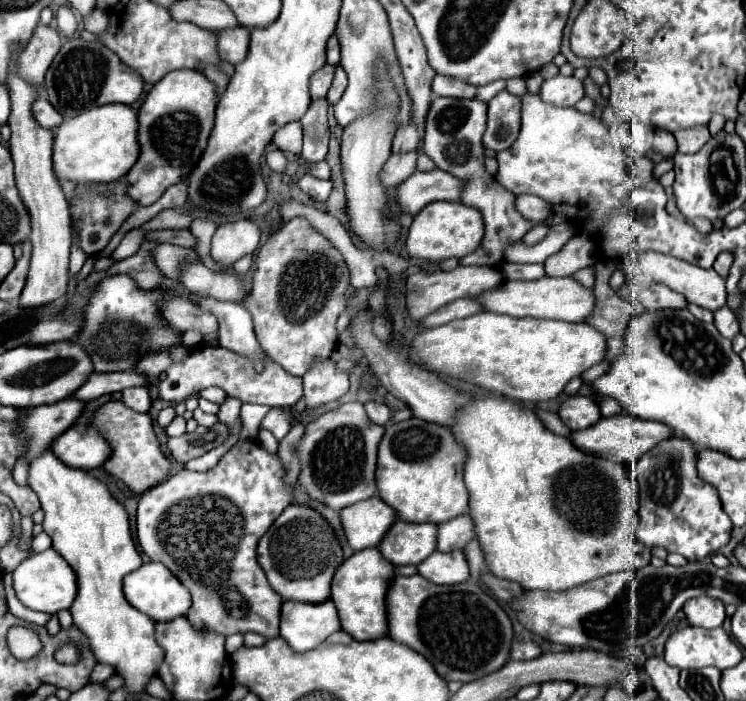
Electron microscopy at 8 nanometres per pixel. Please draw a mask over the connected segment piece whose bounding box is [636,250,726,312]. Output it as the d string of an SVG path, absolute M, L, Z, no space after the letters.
M652 250L636 254L636 264L638 264L638 268L644 276L652 278L654 282L666 284L674 292L680 292L688 302L694 302L694 304L708 308L712 312L716 312L718 308L722 308L726 304L726 286L724 286L726 282L714 270L706 270L706 268L694 266L690 262L684 262L680 258L664 256L664 254L658 254L658 252L652 252Z

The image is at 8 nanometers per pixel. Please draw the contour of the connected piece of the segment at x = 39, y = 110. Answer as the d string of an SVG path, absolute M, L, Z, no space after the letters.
M40 96L40 98L34 100L34 104L32 104L32 116L34 116L34 120L36 120L40 126L44 126L44 128L56 128L56 126L60 126L62 120L64 120L64 118L52 108L52 104L50 104L44 96Z

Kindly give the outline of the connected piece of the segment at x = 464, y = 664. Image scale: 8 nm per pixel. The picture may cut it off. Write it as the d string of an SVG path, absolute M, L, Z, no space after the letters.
M420 574L396 576L388 590L390 638L422 654L444 680L472 682L500 670L510 656L514 630L500 604L480 584L466 580L454 586L438 586Z

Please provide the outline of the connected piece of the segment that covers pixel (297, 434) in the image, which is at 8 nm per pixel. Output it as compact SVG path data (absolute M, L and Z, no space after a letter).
M303 424L291 428L290 432L279 442L278 456L286 468L284 482L292 486L297 482L300 473L300 465L297 456L294 454L296 445L304 434Z

